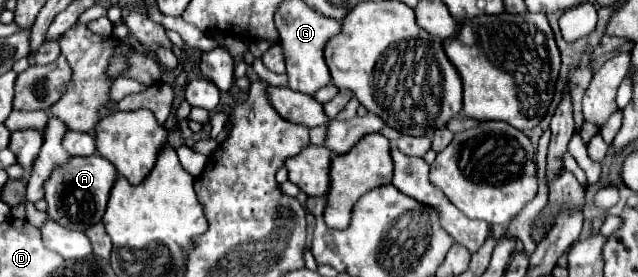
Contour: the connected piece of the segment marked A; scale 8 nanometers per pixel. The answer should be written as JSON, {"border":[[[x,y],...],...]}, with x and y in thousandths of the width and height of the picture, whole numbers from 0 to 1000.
{"border":[[[154,556],[129,563],[129,570],[116,563],[110,592],[103,592],[103,606],[91,606],[91,621],[85,621],[85,635],[78,635],[78,650],[72,657],[75,780],[110,830],[132,838],[135,823],[160,801],[166,729],[182,650],[185,650],[185,621],[179,592],[172,592],[166,570]]]}

